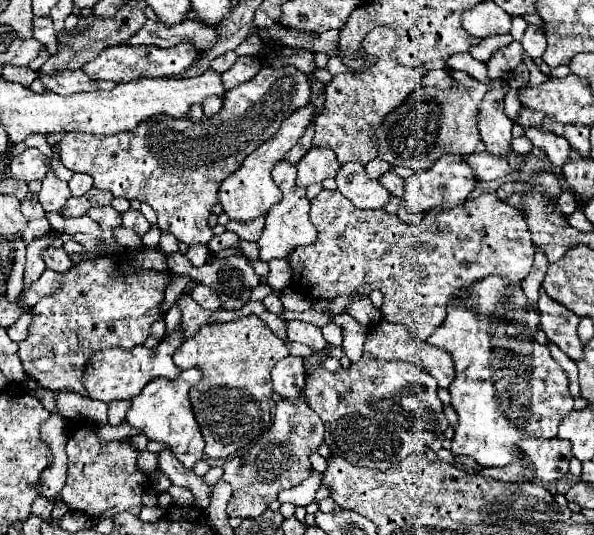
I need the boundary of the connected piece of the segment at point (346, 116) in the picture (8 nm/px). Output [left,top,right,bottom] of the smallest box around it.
[312,28,428,166]

